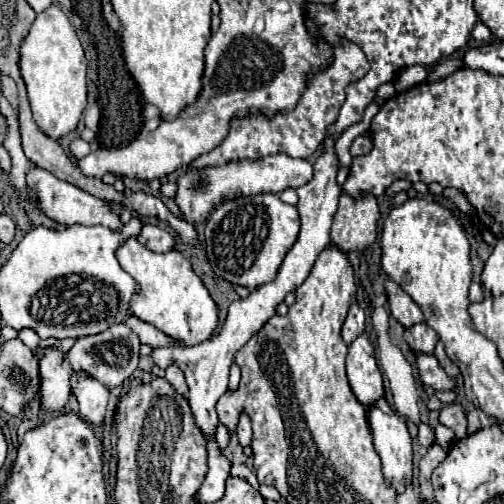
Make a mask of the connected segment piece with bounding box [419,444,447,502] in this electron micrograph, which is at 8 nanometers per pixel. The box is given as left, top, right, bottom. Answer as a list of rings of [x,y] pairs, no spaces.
[[[433,444],[429,446],[427,454],[419,460],[419,484],[421,484],[421,494],[425,502],[433,502],[433,488],[431,488],[431,472],[447,458],[447,452]]]

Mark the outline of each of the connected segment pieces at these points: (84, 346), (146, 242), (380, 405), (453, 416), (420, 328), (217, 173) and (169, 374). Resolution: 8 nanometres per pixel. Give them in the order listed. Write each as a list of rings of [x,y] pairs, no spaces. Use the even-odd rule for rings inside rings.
[[[113,324],[107,328],[107,332],[99,332],[99,336],[79,338],[67,356],[73,370],[85,370],[89,376],[97,378],[105,388],[111,390],[129,380],[129,376],[135,372],[139,362],[139,346],[139,336],[127,324]]]
[[[143,222],[143,228],[137,238],[145,248],[149,248],[153,252],[167,252],[175,246],[175,238],[171,232],[167,232],[161,226],[149,224],[149,222]]]
[[[379,398],[375,404],[369,406],[369,428],[373,434],[373,446],[375,452],[381,458],[383,464],[383,476],[385,482],[391,484],[399,494],[405,490],[405,486],[411,482],[411,464],[413,464],[413,448],[411,448],[411,436],[405,424],[405,418],[399,416],[387,402],[385,398]]]
[[[459,404],[443,406],[439,412],[439,424],[451,428],[457,434],[457,438],[467,436],[467,418],[465,418],[465,412]]]
[[[415,324],[411,328],[411,334],[415,338],[413,350],[431,356],[433,350],[435,350],[435,344],[437,344],[437,332],[433,328],[429,328],[427,324]]]
[[[275,154],[261,158],[259,162],[253,160],[241,160],[241,162],[229,162],[225,166],[217,168],[205,168],[205,170],[187,170],[179,180],[175,202],[185,214],[187,222],[195,224],[205,220],[211,210],[219,204],[221,198],[235,198],[235,196],[255,196],[263,192],[279,194],[285,188],[299,188],[307,182],[311,182],[313,176],[313,164],[309,160],[291,158],[287,154]]]
[[[175,364],[165,368],[165,380],[179,392],[179,394],[187,394],[187,384],[185,384],[185,376],[181,372],[181,368],[175,368]]]

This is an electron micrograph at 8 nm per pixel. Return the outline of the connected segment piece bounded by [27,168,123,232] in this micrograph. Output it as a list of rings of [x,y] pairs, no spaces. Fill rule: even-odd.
[[[33,168],[27,174],[27,186],[37,192],[39,202],[41,202],[45,214],[49,218],[53,218],[55,222],[63,224],[63,226],[73,226],[73,224],[101,224],[101,226],[111,228],[113,232],[119,232],[119,228],[123,228],[123,222],[121,222],[119,214],[111,208],[111,204],[107,204],[105,200],[99,200],[99,198],[95,198],[95,196],[79,190],[77,186],[73,186],[69,182],[63,182],[63,180],[55,178],[47,170]]]

